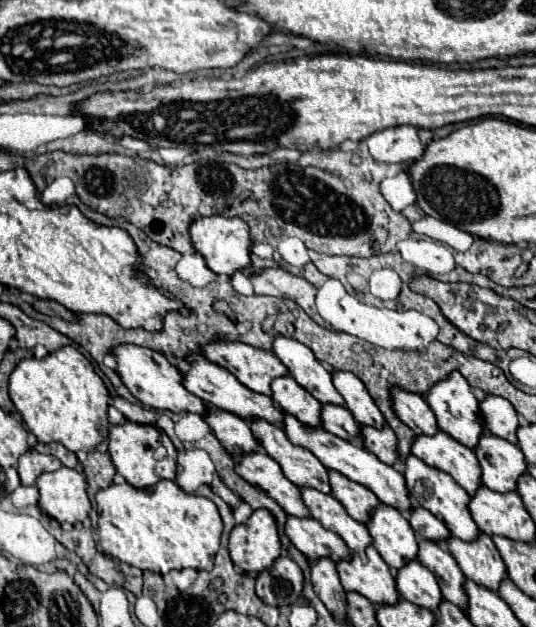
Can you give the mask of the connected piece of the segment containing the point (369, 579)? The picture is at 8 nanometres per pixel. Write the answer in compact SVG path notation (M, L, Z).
M373 546L367 548L365 556L367 560L353 554L351 562L337 562L343 588L363 594L375 606L395 606L395 602L399 602L399 592L395 590L395 574Z

